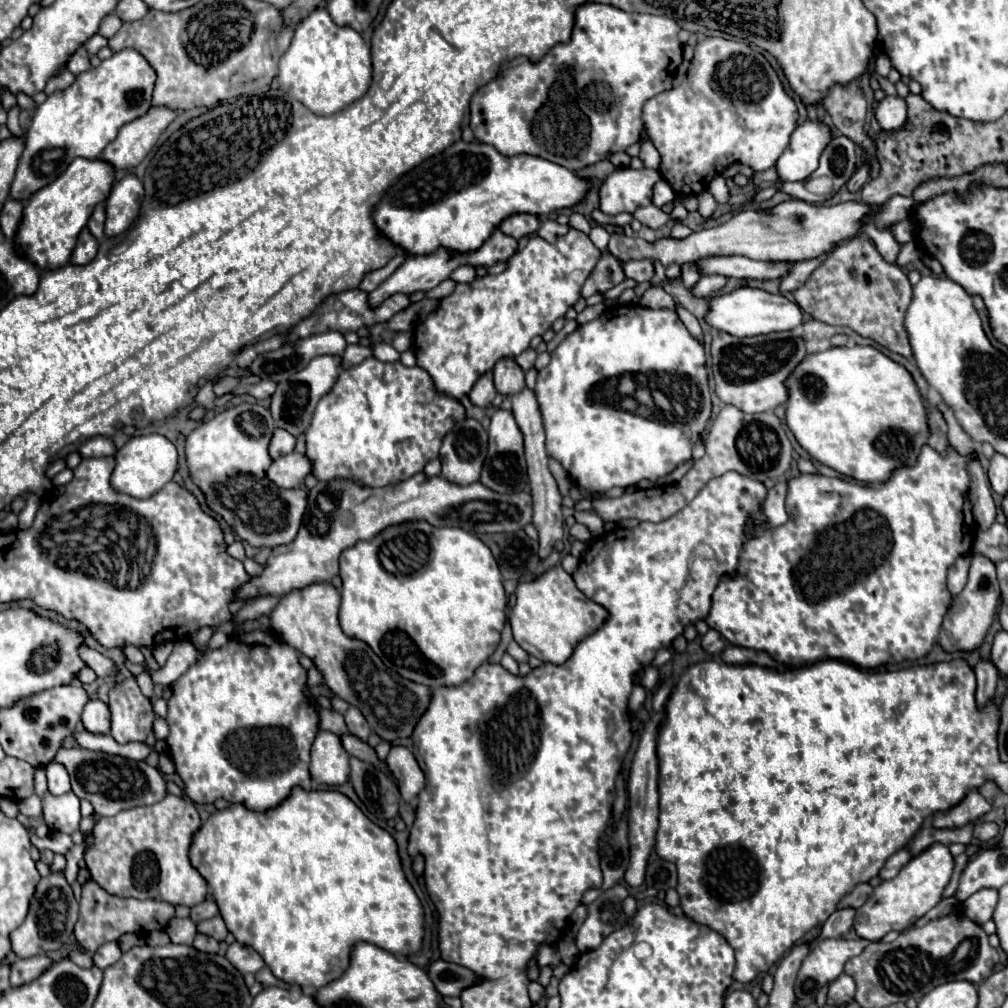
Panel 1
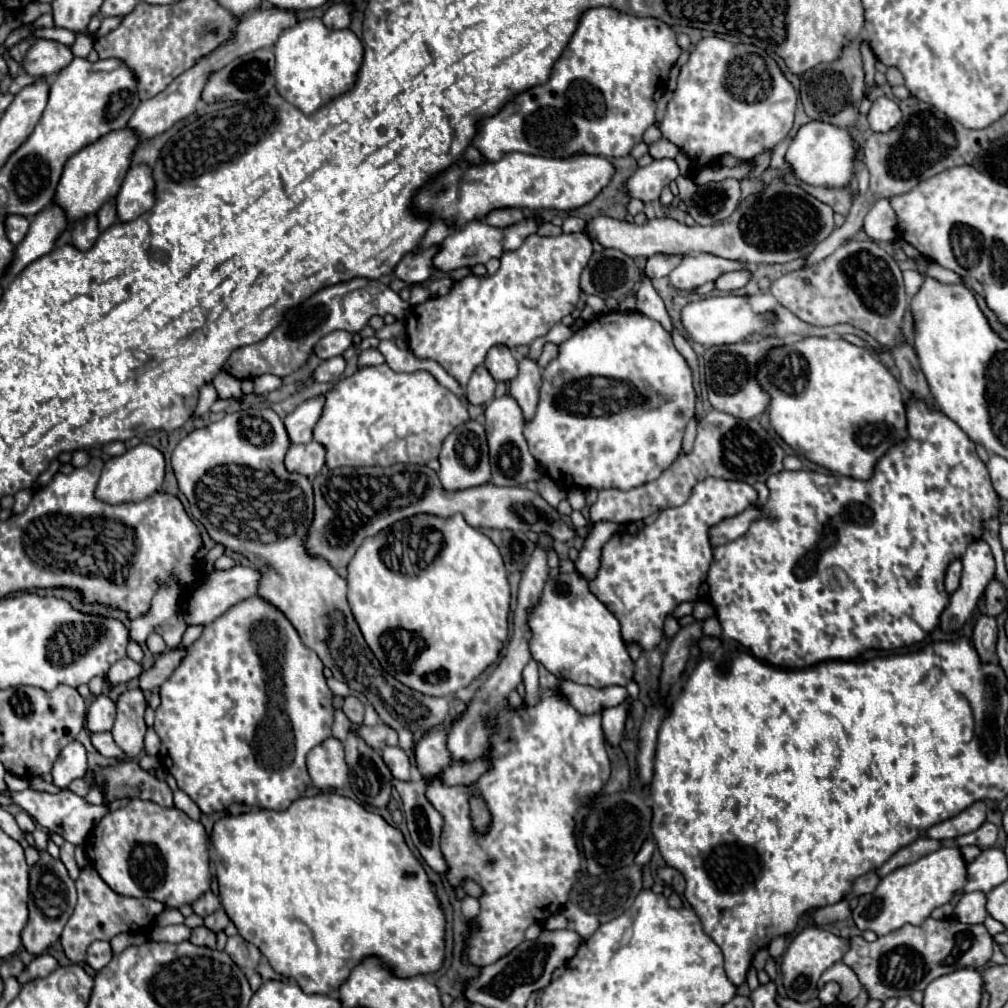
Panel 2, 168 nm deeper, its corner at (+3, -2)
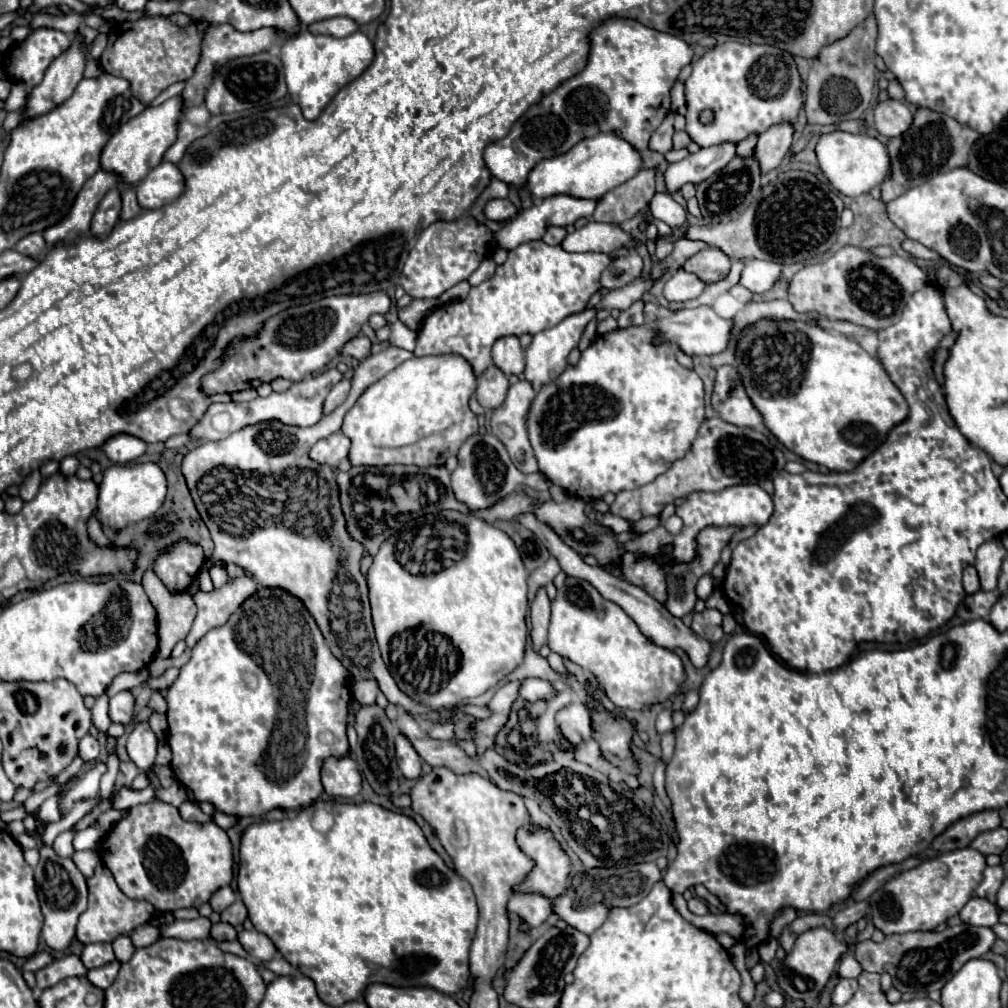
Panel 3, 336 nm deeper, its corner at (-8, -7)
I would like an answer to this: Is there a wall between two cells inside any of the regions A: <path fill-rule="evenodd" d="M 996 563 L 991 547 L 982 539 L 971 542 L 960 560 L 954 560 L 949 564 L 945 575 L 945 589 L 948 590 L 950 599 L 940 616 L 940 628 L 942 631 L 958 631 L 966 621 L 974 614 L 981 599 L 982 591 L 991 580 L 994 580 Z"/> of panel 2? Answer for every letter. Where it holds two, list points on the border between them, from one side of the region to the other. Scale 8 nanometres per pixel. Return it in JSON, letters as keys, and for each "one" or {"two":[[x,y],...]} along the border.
{"A":{"two":[[960,560],[961,575],[959,585],[950,595]]}}

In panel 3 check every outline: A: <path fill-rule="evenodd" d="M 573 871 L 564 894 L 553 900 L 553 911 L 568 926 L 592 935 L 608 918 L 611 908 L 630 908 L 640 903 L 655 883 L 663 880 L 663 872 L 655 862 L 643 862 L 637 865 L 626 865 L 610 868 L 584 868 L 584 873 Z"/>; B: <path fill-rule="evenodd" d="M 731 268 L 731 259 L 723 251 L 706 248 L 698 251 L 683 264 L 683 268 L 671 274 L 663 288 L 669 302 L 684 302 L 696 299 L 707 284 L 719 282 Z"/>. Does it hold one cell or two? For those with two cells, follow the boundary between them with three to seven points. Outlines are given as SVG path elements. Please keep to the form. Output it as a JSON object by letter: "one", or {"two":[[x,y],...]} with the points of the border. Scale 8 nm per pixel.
{"A":"one","B":{"two":[[683,267],[689,273],[694,273],[707,283]]}}

